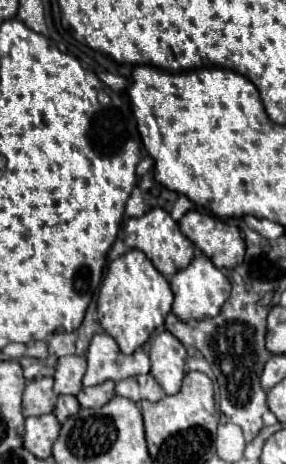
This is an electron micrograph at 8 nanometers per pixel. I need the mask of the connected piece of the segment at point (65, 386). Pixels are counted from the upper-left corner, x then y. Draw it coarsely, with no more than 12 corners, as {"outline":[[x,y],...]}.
{"outline":[[62,356],[54,392],[78,394],[86,358]]}

